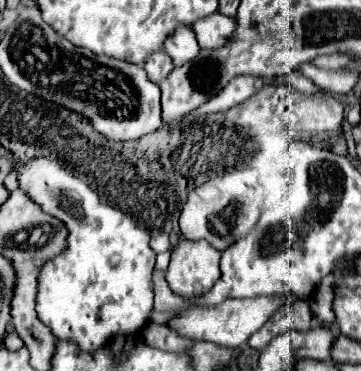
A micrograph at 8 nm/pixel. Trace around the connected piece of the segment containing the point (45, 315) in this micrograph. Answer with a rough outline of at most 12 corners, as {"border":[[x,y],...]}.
{"border":[[58,160],[18,188],[68,228],[36,312],[86,352],[152,310],[150,234]]}

